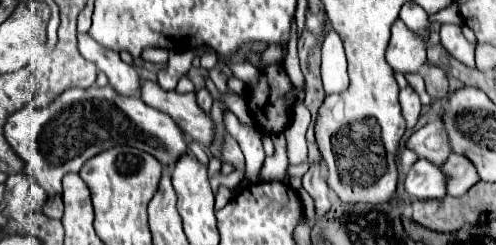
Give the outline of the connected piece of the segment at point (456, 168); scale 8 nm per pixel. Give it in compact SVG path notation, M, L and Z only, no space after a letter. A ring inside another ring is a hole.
M449 155L449 159L441 165L441 171L447 175L447 193L449 195L463 195L473 187L475 181L479 181L479 175L475 175L475 167L463 159L463 155Z

